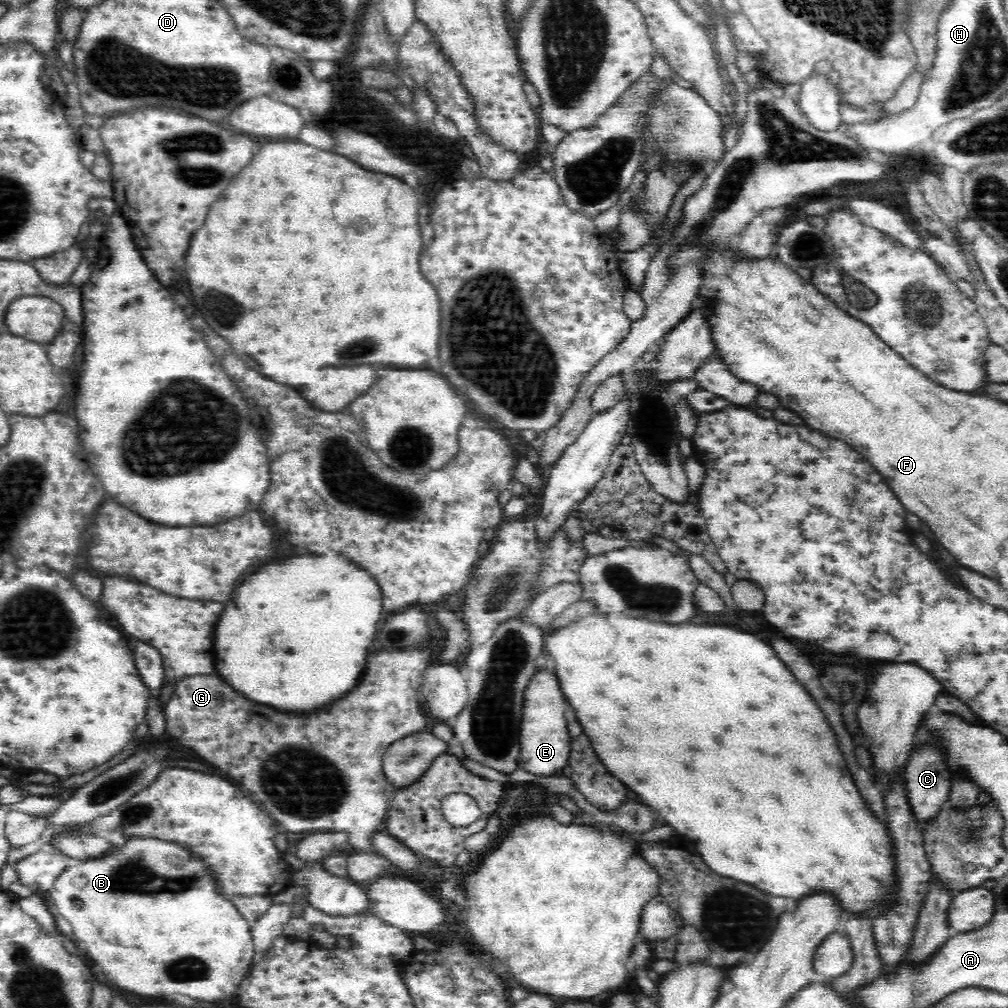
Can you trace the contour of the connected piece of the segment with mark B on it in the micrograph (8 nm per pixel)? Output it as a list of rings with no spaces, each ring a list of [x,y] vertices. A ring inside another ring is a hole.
[[[132,838],[126,840],[122,850],[114,850],[108,852],[106,856],[100,858],[88,858],[88,860],[78,861],[74,866],[70,866],[66,871],[62,872],[54,886],[49,890],[50,899],[52,899],[52,910],[55,914],[63,916],[66,921],[70,922],[74,930],[74,936],[82,946],[82,952],[88,952],[96,964],[104,970],[104,976],[108,986],[118,986],[118,988],[126,988],[126,990],[134,990],[138,994],[154,994],[154,996],[168,996],[175,994],[184,994],[190,996],[194,1000],[200,1002],[224,1002],[226,998],[234,996],[238,992],[240,982],[244,981],[250,973],[254,964],[255,952],[252,934],[250,933],[251,924],[244,919],[240,911],[232,900],[226,900],[219,892],[216,878],[208,873],[207,866],[198,866],[200,860],[196,860],[196,856],[188,858],[188,854],[184,854],[184,850],[176,850],[176,846],[164,846],[164,842],[138,842]]]

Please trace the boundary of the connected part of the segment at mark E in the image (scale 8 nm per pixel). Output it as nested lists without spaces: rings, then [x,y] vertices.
[[[546,666],[540,668],[526,686],[524,696],[519,736],[522,754],[518,761],[518,768],[540,776],[559,775],[568,764],[570,734],[568,734],[568,722],[564,717],[568,701],[564,700],[565,696],[556,673],[547,670]]]

